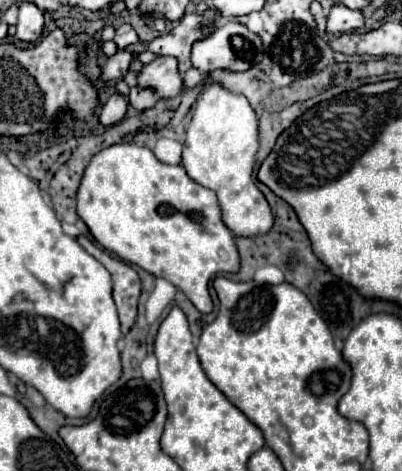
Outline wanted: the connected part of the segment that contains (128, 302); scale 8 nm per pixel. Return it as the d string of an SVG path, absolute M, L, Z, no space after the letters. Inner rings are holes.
M78 236L78 244L92 254L98 262L104 264L104 268L108 268L108 272L112 274L112 282L114 282L114 302L118 306L118 316L120 316L120 324L122 324L122 334L128 334L128 330L132 328L132 324L136 322L136 314L138 314L138 298L140 298L140 278L138 272L122 262L112 258L110 254L106 254L104 250L100 250L92 240L88 240L86 236Z

